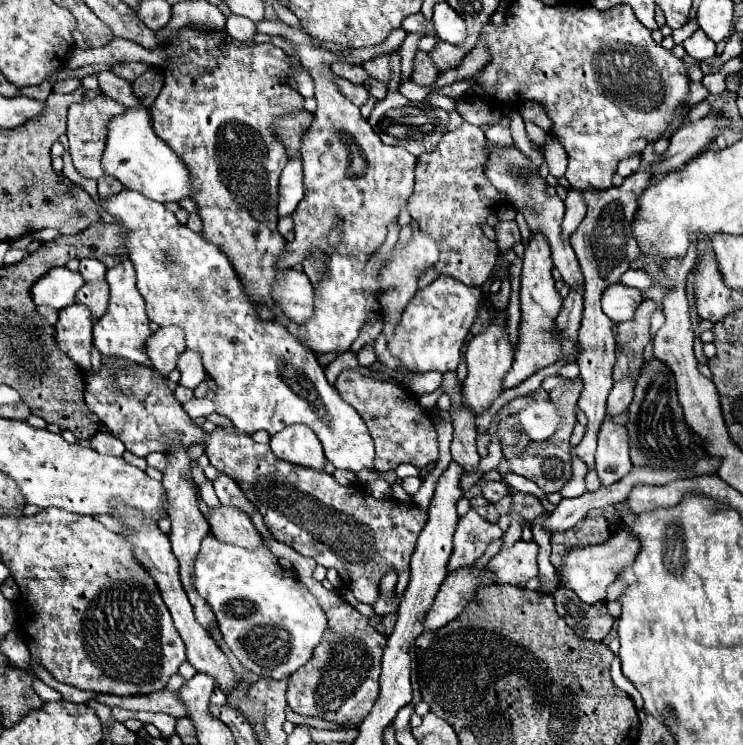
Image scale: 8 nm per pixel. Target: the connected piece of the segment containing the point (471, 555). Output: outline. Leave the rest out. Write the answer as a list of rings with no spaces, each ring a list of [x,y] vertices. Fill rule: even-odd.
[[[474,508],[466,516],[458,518],[458,526],[454,532],[454,550],[448,560],[448,572],[458,570],[462,566],[474,564],[488,548],[492,540],[498,540],[504,532],[498,524],[490,524]]]

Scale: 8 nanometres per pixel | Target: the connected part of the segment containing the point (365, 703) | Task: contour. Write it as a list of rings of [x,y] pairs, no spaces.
[[[264,540],[264,542],[278,558],[286,558],[298,570],[300,582],[304,582],[304,586],[314,594],[320,608],[328,616],[328,628],[324,632],[324,640],[316,646],[314,656],[308,660],[308,664],[298,668],[288,678],[286,700],[290,708],[300,716],[320,718],[326,722],[334,722],[338,726],[360,724],[368,716],[380,694],[378,678],[380,678],[380,660],[386,646],[386,636],[376,632],[370,620],[362,616],[356,608],[342,602],[334,592],[326,590],[320,582],[312,578],[310,572],[314,570],[316,564],[306,566],[308,574],[302,576],[302,566],[304,566],[302,554],[276,540]]]

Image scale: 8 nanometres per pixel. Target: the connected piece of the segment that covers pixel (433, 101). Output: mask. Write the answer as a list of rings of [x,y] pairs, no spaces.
[[[445,96],[431,97],[427,101],[425,100],[425,104],[431,108],[441,108],[447,112],[455,110],[455,101]]]

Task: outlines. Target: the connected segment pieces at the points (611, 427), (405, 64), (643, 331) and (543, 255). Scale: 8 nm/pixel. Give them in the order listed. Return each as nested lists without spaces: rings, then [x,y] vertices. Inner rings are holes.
[[[606,416],[598,432],[598,450],[596,450],[596,472],[602,486],[610,486],[616,480],[624,478],[632,470],[628,456],[628,434],[622,424],[610,422],[612,416]]]
[[[408,34],[400,46],[400,56],[402,56],[402,82],[410,80],[410,74],[412,74],[412,60],[414,60],[414,54],[418,50],[418,42],[424,34]]]
[[[644,300],[632,320],[618,324],[620,346],[616,348],[618,362],[614,368],[614,380],[622,380],[638,372],[644,346],[650,342],[650,318],[656,308],[658,304],[654,300]]]
[[[534,232],[530,240],[524,244],[524,256],[522,256],[522,286],[520,286],[520,302],[522,302],[522,322],[520,322],[520,340],[514,354],[514,364],[510,372],[504,378],[504,388],[514,388],[520,382],[524,382],[528,376],[532,376],[536,370],[556,362],[562,356],[570,356],[578,344],[560,340],[560,336],[554,332],[554,318],[560,312],[562,296],[554,288],[552,278],[552,258],[550,258],[550,246],[546,236],[540,232]]]

